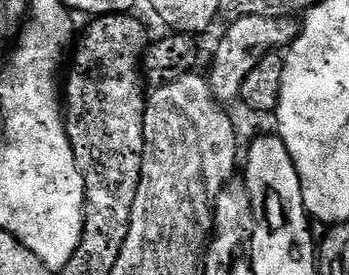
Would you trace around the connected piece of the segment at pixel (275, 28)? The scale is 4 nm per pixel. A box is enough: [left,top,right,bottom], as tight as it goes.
[209,16,300,103]

